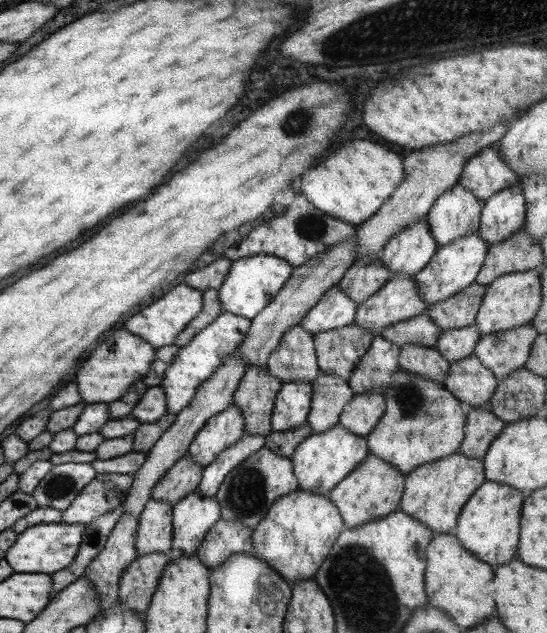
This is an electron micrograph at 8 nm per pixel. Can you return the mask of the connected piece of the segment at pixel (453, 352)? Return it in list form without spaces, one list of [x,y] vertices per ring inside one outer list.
[[[476,324],[441,330],[436,342],[436,350],[448,363],[456,362],[474,353],[479,333]]]

